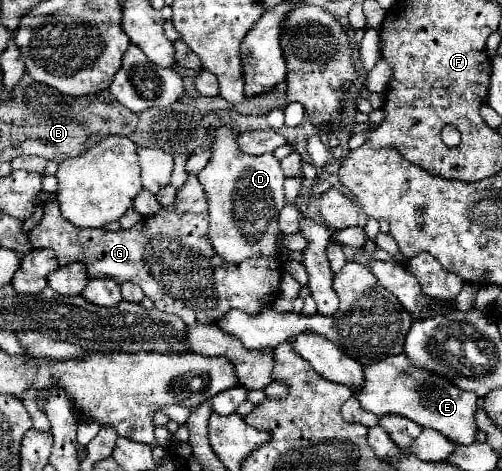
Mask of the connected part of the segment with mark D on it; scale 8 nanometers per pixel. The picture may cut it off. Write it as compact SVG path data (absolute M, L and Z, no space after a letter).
M222 124L212 138L212 156L198 180L208 200L212 246L226 262L242 262L254 254L270 256L280 250L290 254L282 246L278 230L278 214L284 206L284 180L274 154L244 154L238 146L238 136L228 124Z

